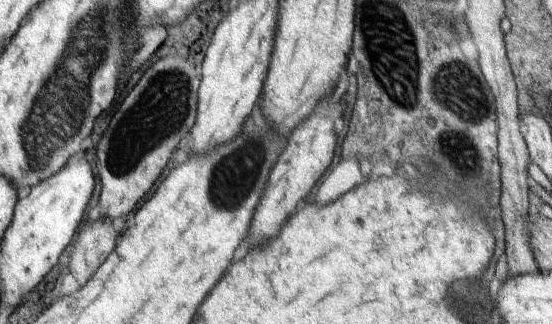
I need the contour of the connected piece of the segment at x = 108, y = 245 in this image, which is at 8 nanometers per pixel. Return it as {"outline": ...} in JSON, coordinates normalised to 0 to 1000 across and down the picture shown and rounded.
{"outline":[[[167,667],[143,716],[121,809],[125,836],[147,886],[196,799],[210,756],[210,707],[199,673]]]}

